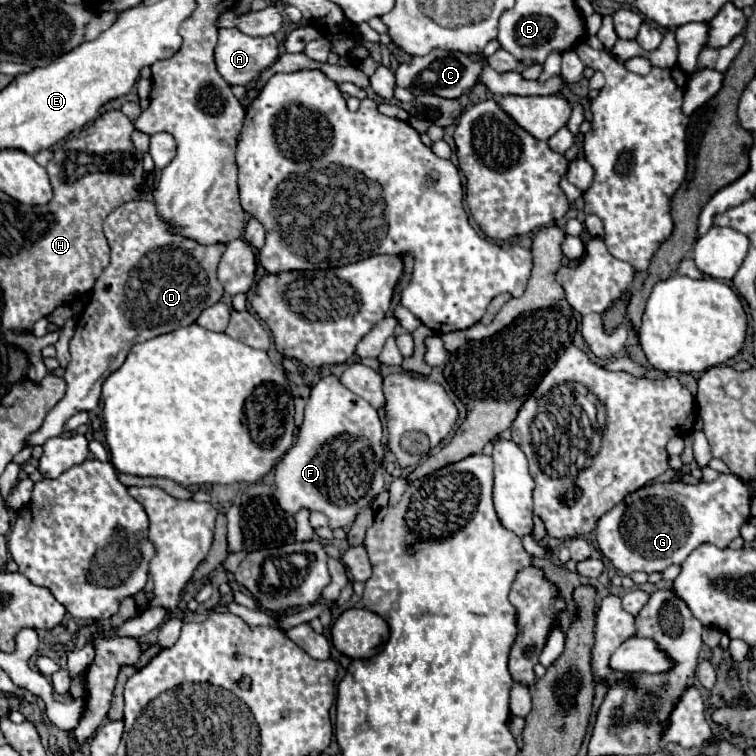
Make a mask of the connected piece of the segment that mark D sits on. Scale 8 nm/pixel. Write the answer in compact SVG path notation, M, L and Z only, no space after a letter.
M130 200L126 204L122 204L120 208L116 208L104 222L104 234L108 238L112 256L110 256L110 264L106 266L106 270L98 276L96 280L96 296L94 296L94 288L92 288L92 300L86 306L82 318L80 318L80 328L76 328L72 340L70 340L70 354L72 360L66 368L64 380L68 384L66 388L66 396L48 412L42 428L38 432L34 432L26 444L36 446L36 444L44 444L48 438L56 438L64 434L64 424L78 412L90 412L98 406L100 400L100 386L104 382L104 378L114 372L114 368L118 368L124 360L124 356L130 352L132 344L150 340L154 336L172 332L180 326L188 326L192 324L200 312L212 304L216 304L222 298L222 284L216 278L216 266L220 262L220 256L226 248L226 244L200 244L196 240L190 240L182 234L174 234L170 230L170 224L162 220L162 216L156 210L156 202L154 200Z

